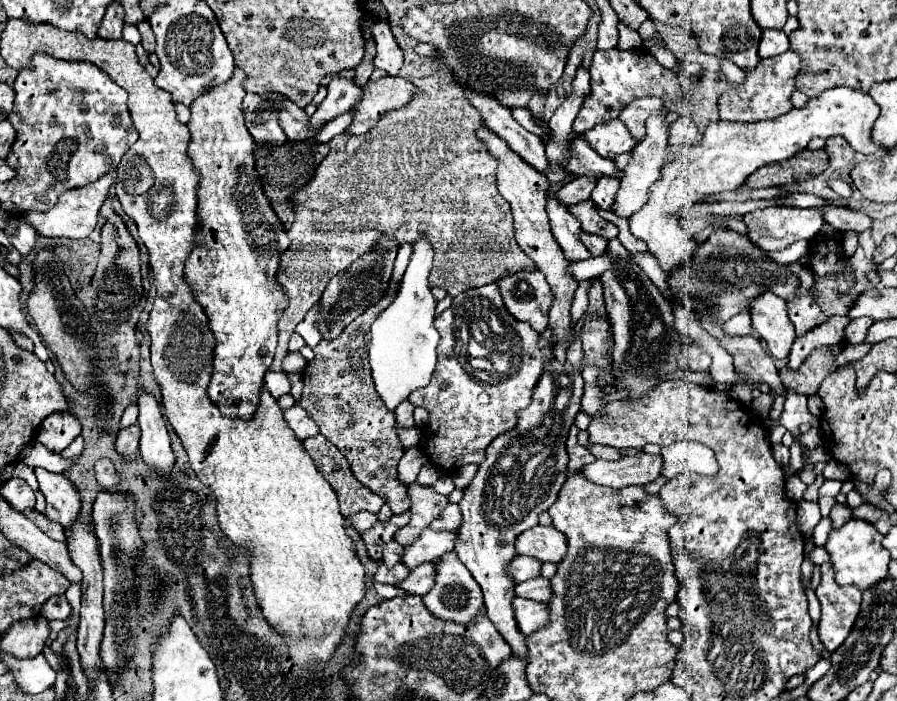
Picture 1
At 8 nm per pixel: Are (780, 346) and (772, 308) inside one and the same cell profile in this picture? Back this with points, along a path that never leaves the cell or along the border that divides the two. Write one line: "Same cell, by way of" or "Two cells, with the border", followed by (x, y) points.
Same cell, by way of (775, 327)

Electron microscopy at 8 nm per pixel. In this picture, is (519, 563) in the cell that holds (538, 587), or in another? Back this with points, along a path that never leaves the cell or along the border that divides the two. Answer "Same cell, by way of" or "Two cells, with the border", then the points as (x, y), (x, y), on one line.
Two cells, with the border (515, 584), (523, 583), (524, 581), (529, 581), (532, 580), (534, 577), (540, 576)

